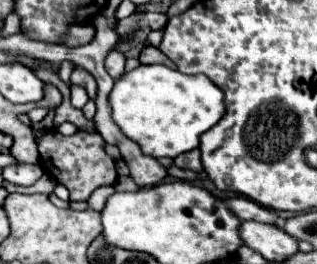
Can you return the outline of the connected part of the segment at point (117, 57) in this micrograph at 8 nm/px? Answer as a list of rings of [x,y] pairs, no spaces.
[[[112,49],[108,55],[106,55],[106,71],[110,73],[110,77],[120,77],[124,73],[124,63],[126,63],[126,57],[120,49]]]

